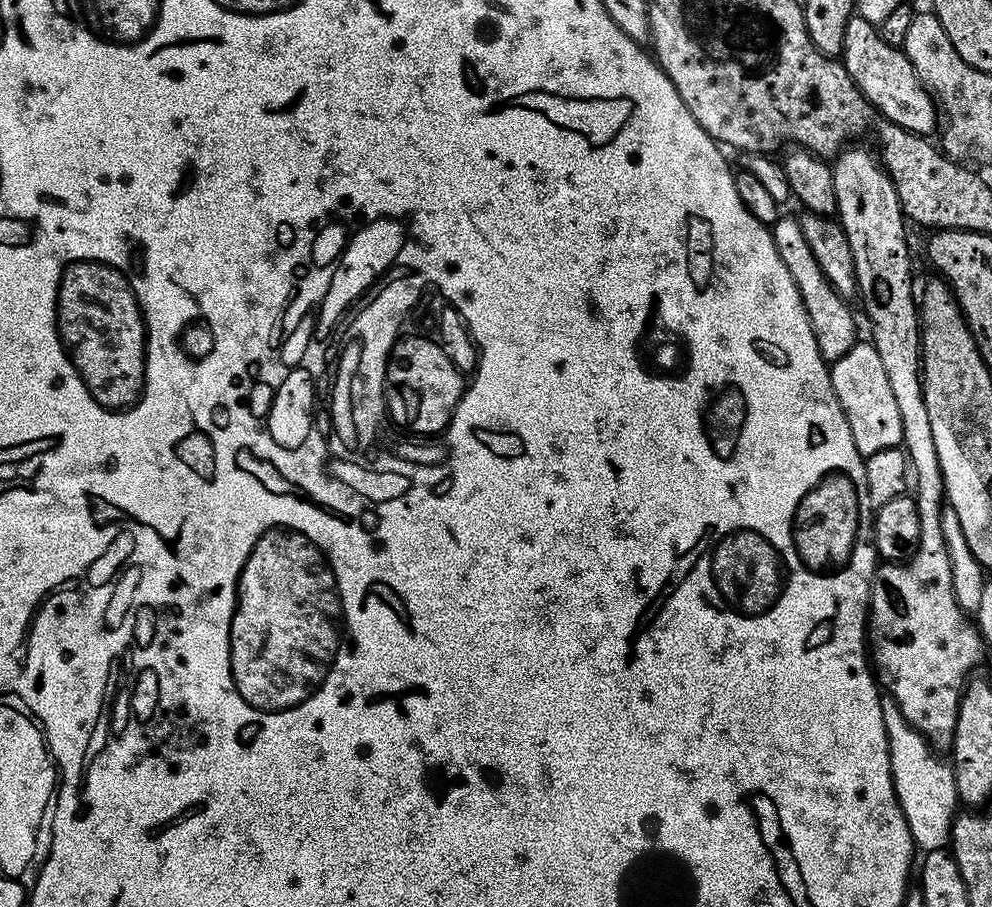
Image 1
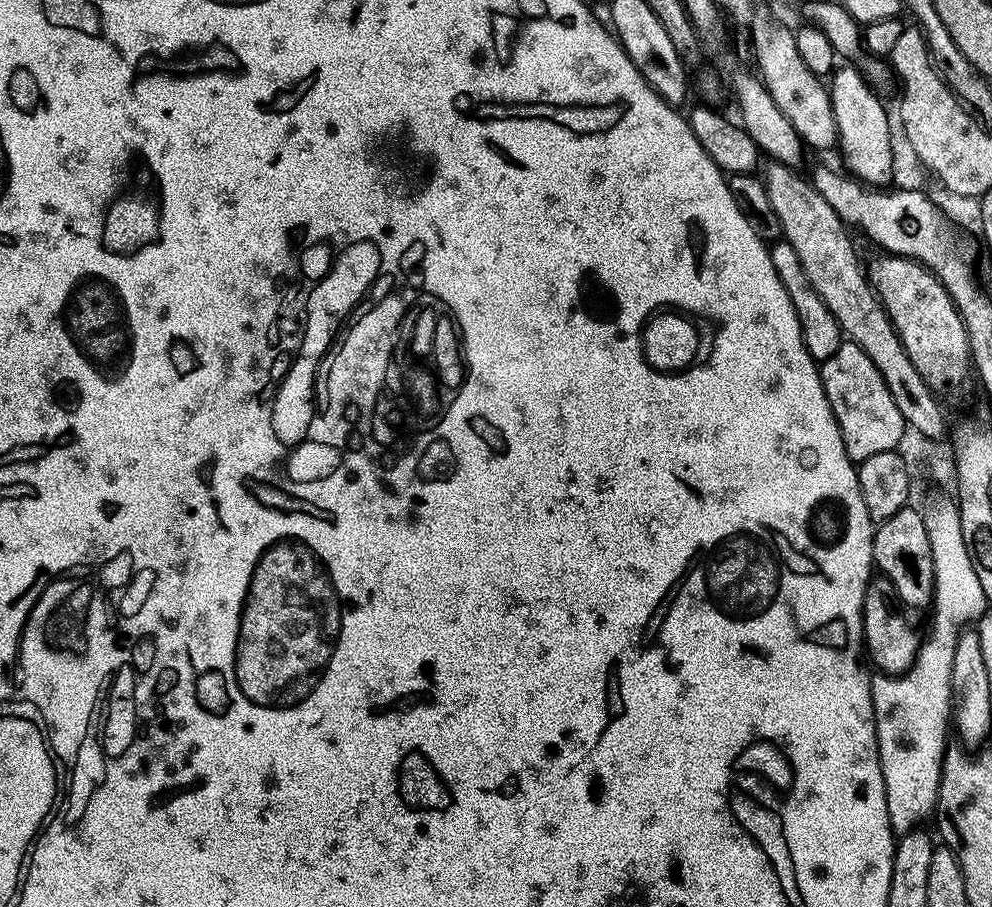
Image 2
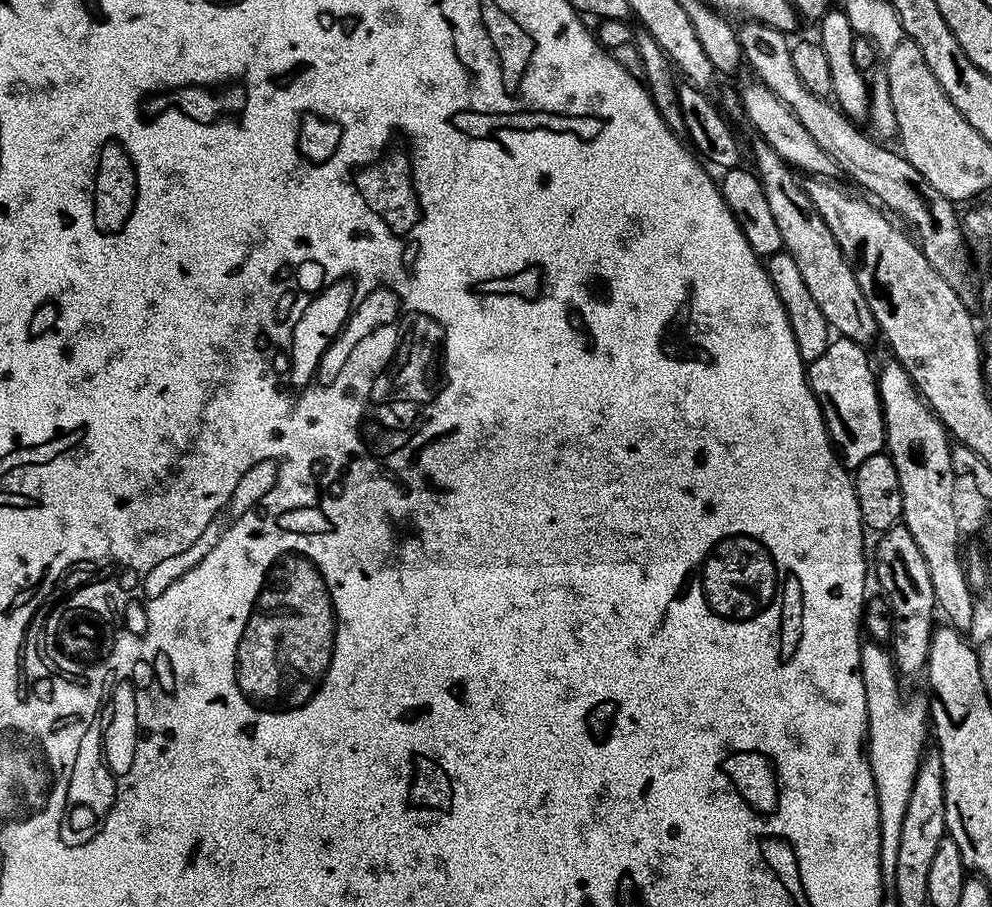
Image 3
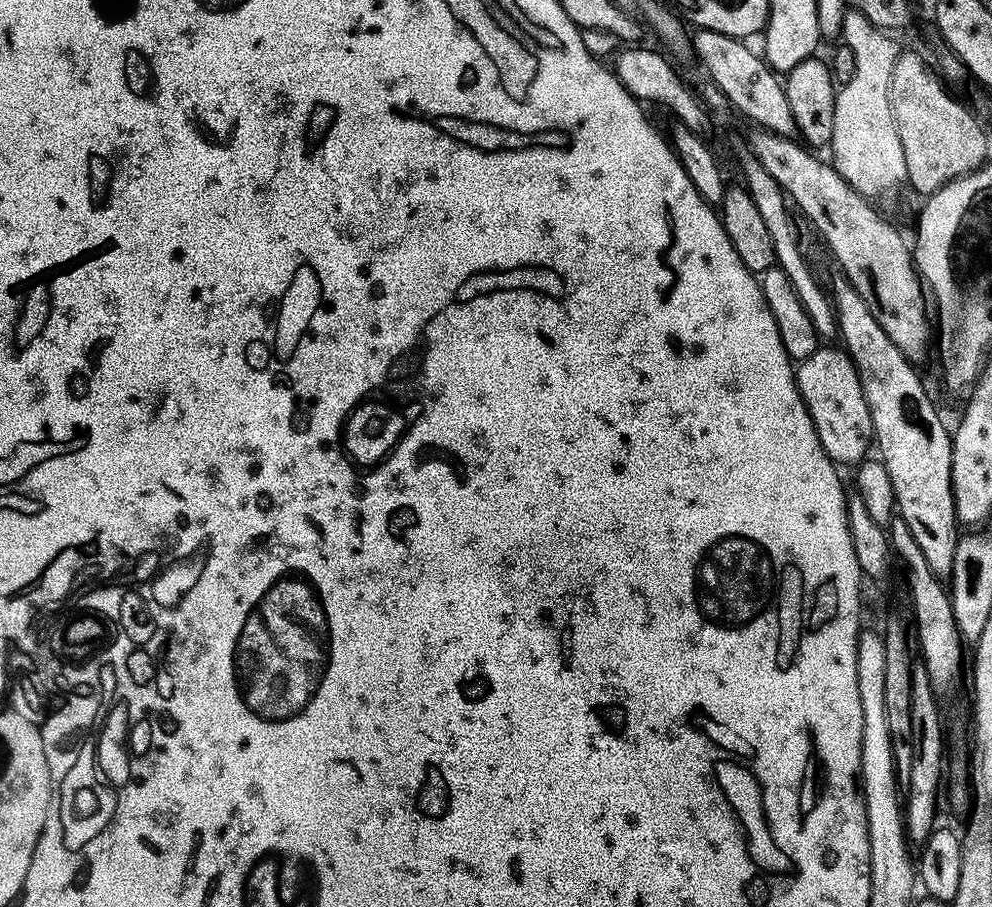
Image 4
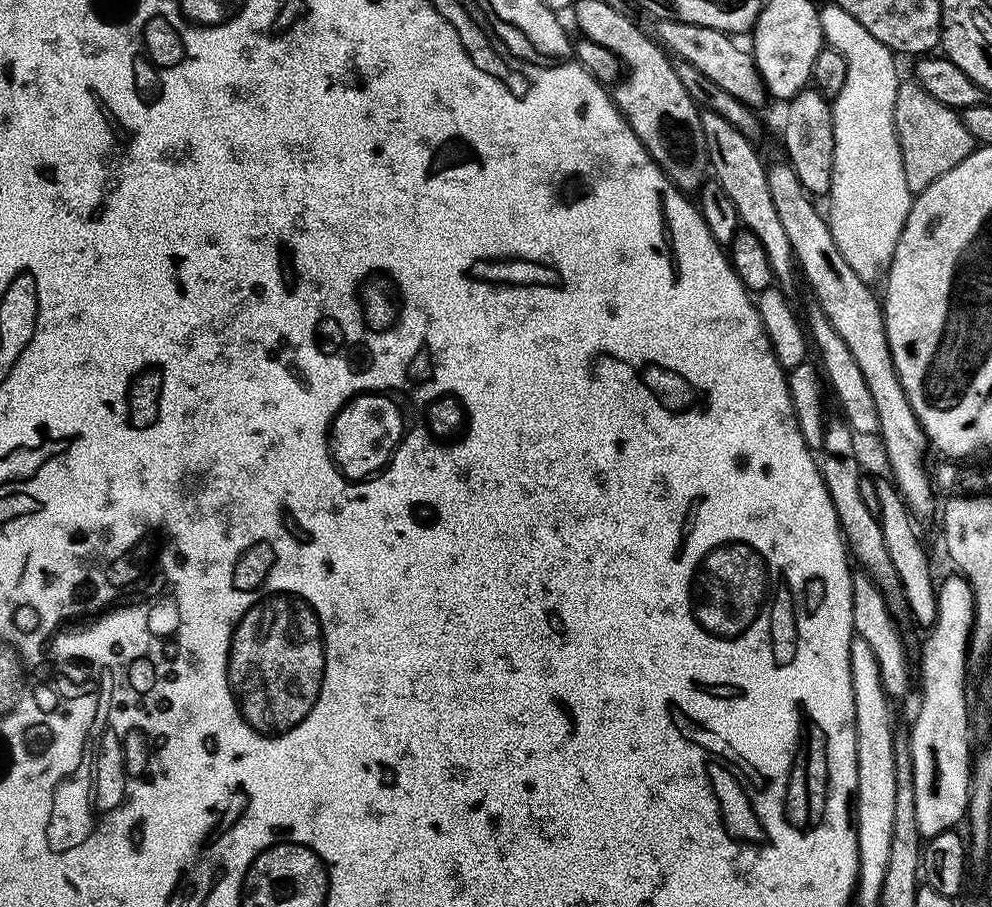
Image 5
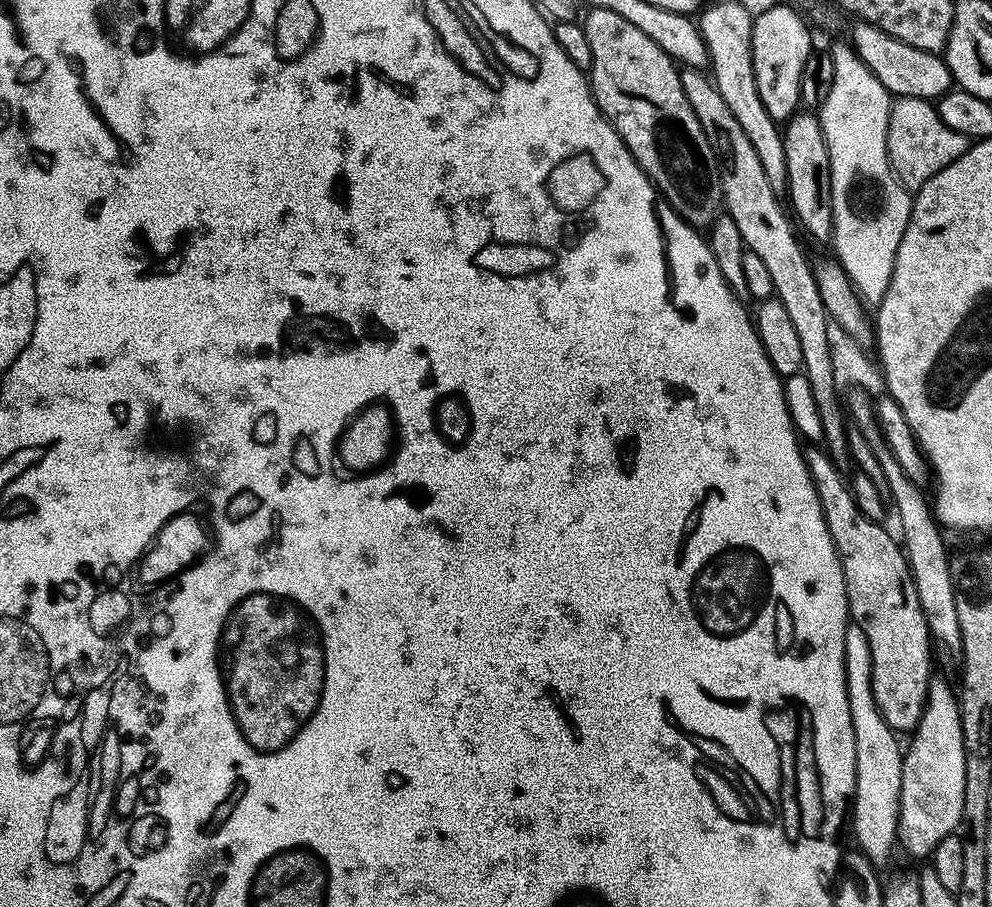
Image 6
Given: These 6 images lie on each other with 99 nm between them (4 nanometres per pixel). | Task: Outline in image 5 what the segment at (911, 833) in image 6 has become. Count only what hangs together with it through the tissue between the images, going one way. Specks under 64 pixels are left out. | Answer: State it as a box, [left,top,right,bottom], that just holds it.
[908,574,974,837]

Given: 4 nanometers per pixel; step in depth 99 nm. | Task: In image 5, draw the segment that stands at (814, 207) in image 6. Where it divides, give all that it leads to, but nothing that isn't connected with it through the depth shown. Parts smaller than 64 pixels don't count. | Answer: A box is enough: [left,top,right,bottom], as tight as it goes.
[784,86,834,197]

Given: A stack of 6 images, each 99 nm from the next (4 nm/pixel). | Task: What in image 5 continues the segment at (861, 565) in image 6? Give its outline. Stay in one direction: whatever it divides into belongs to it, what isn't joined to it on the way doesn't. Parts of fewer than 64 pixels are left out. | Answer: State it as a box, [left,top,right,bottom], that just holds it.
[852,575,914,698]

